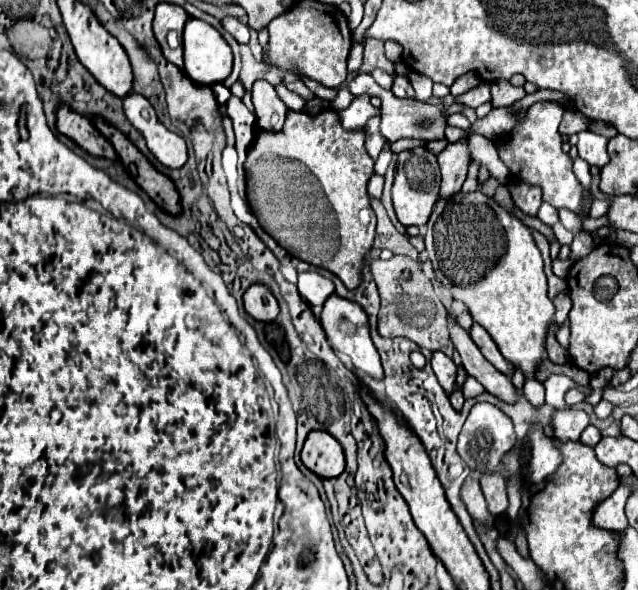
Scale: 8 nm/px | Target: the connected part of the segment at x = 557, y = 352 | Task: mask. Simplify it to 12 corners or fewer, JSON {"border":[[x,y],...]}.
{"border":[[552,324],[546,339],[548,358],[555,364],[569,362],[568,351],[556,340],[559,326]]}

